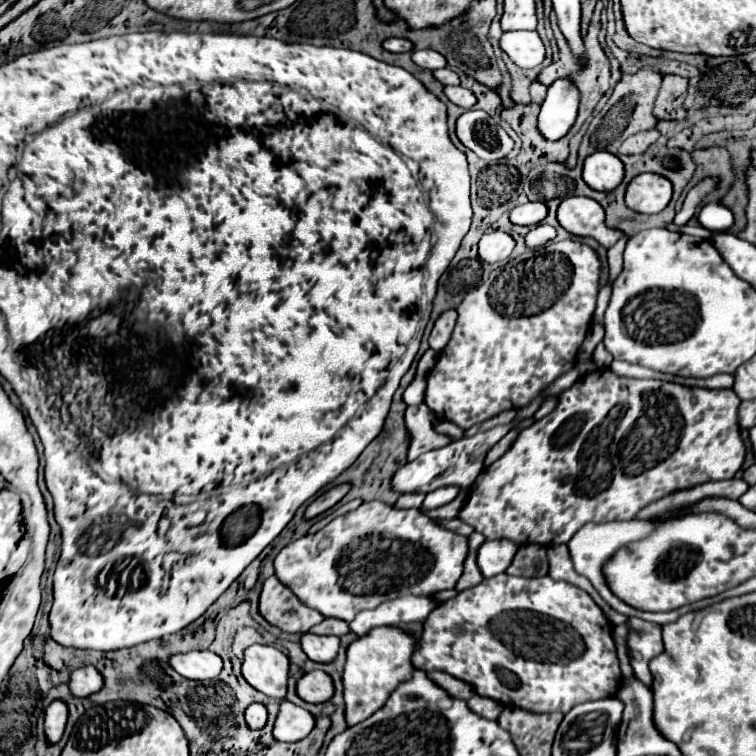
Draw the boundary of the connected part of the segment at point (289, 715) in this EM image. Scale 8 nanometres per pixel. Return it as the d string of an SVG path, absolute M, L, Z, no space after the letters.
M279 698L279 714L273 726L273 736L279 742L297 742L305 738L305 734L311 732L313 726L315 726L313 716L305 716L303 708L287 704L285 698Z

